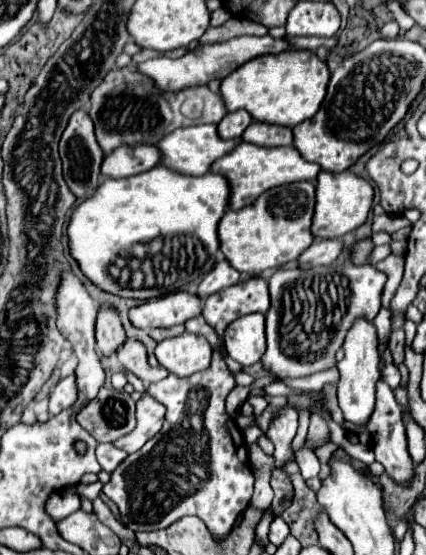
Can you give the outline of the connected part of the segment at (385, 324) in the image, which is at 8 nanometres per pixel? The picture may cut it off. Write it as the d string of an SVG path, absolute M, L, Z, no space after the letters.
M381 307L381 311L377 313L377 317L373 319L373 323L375 323L375 327L377 327L377 335L379 335L379 341L385 341L387 337L389 337L389 317L391 317L391 313L389 313L389 309L385 309L385 307Z

